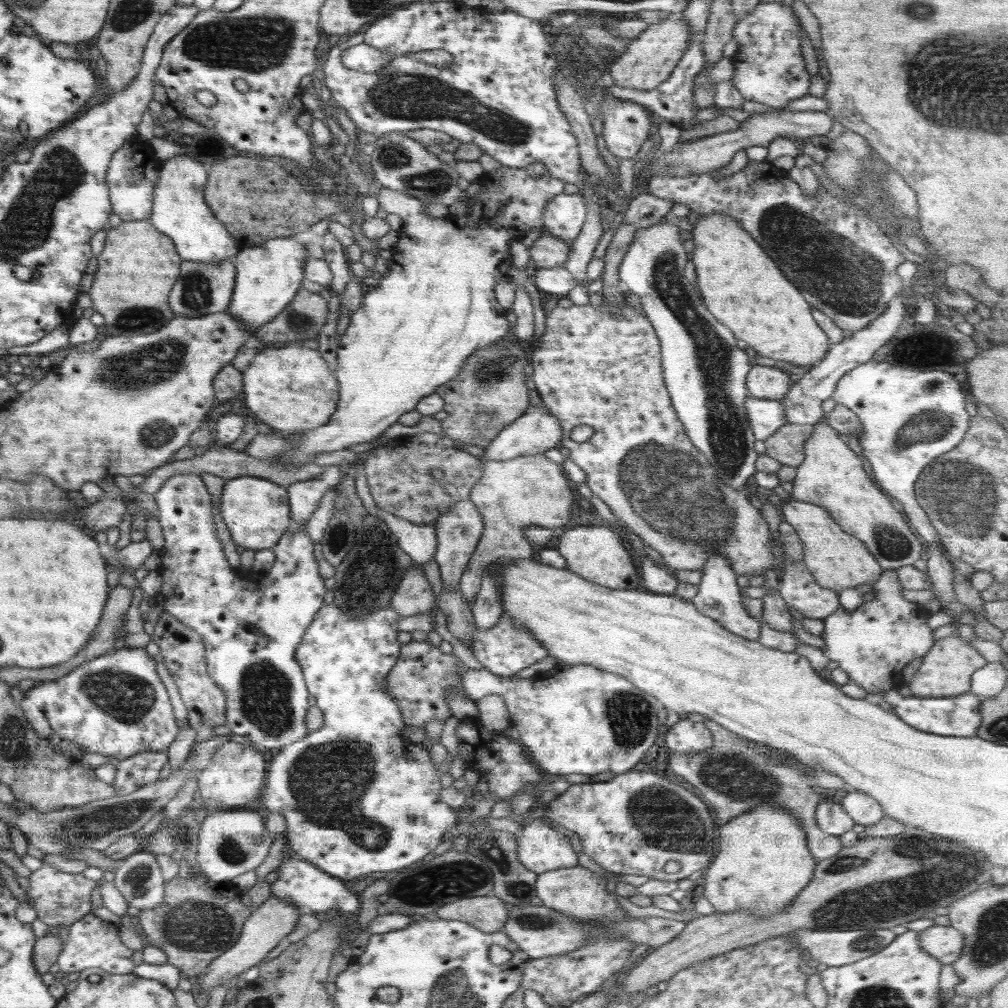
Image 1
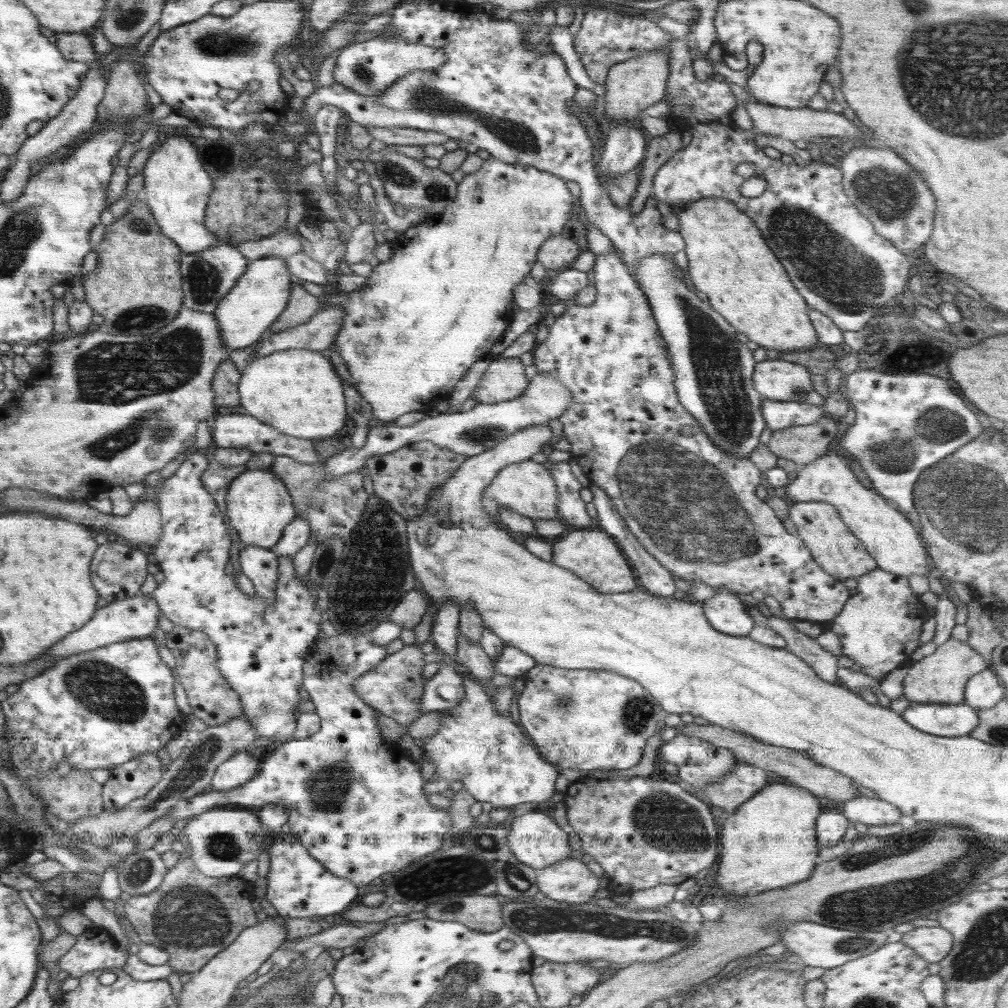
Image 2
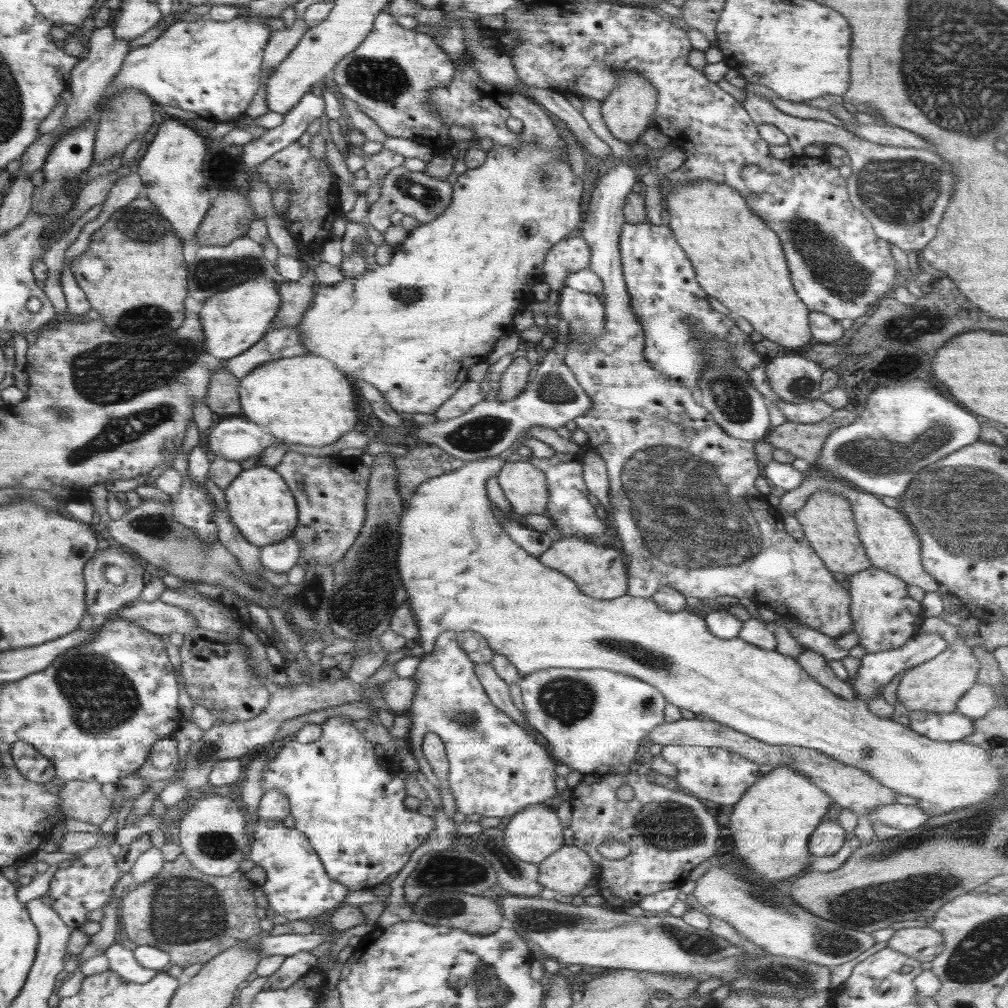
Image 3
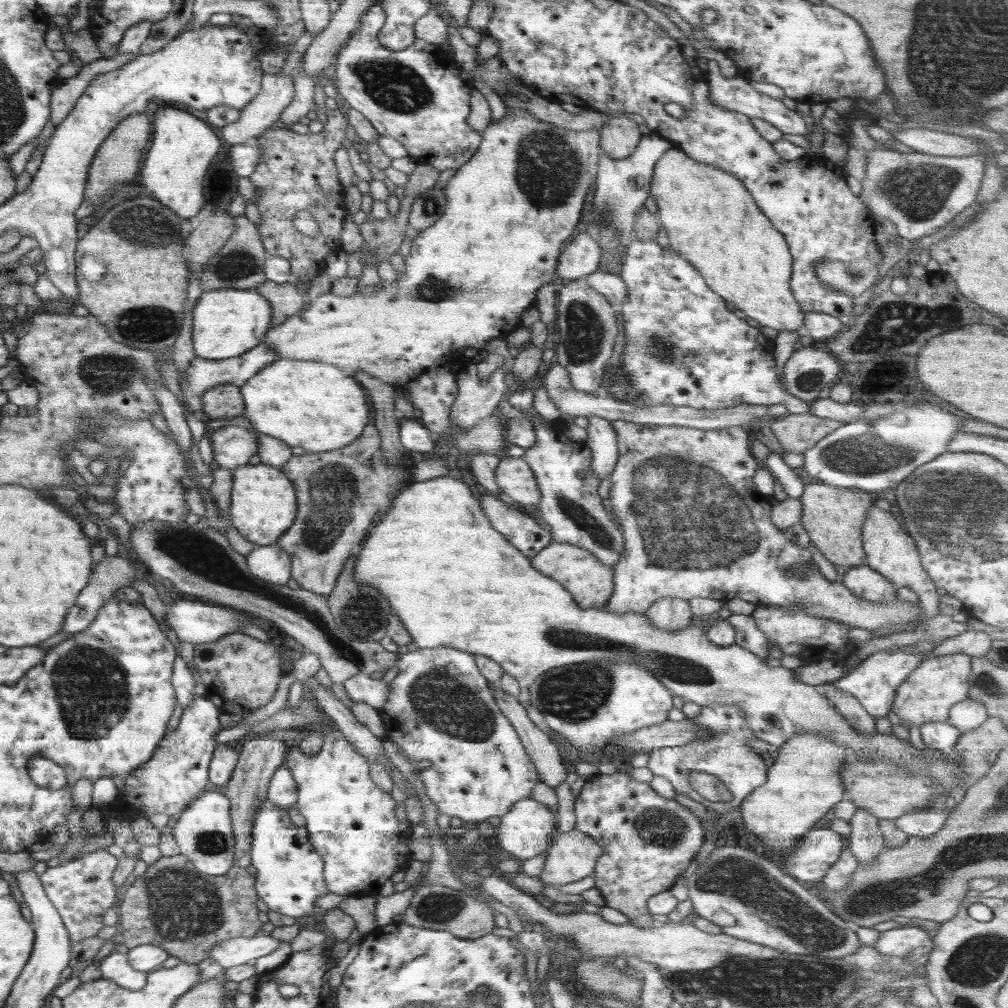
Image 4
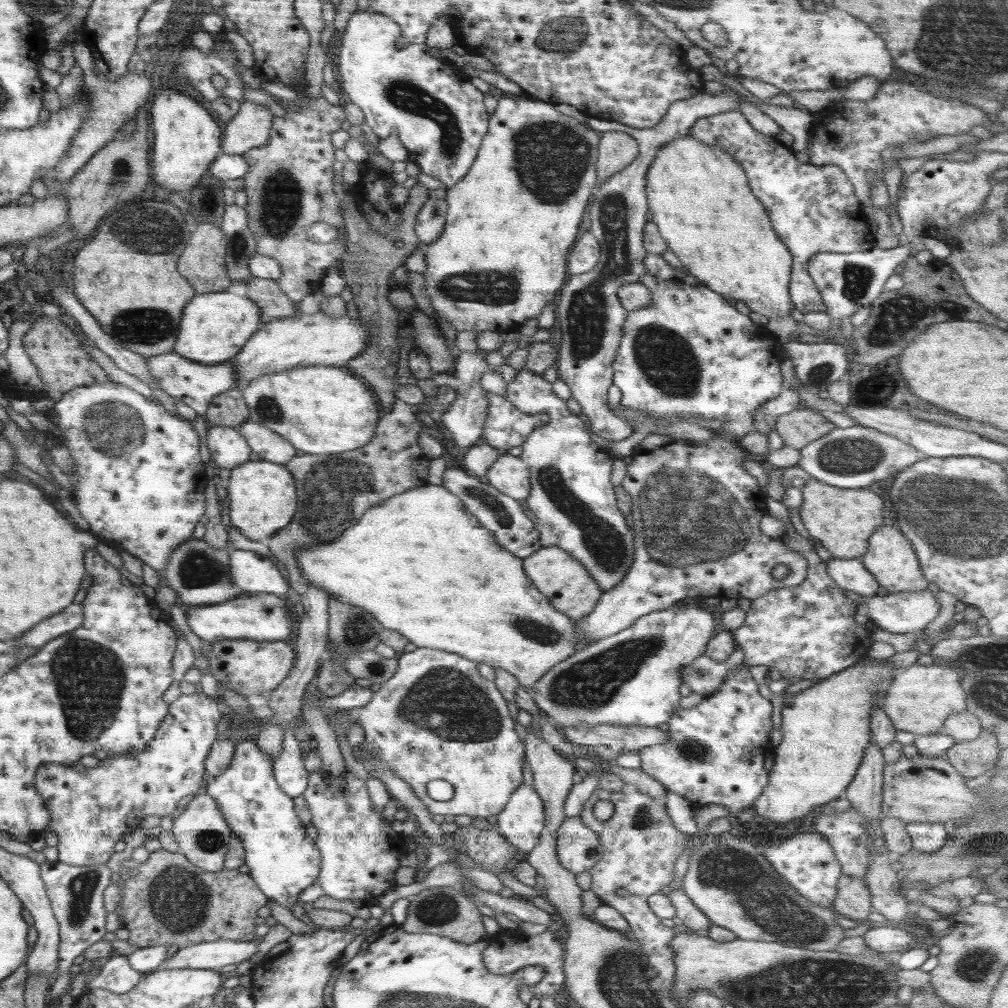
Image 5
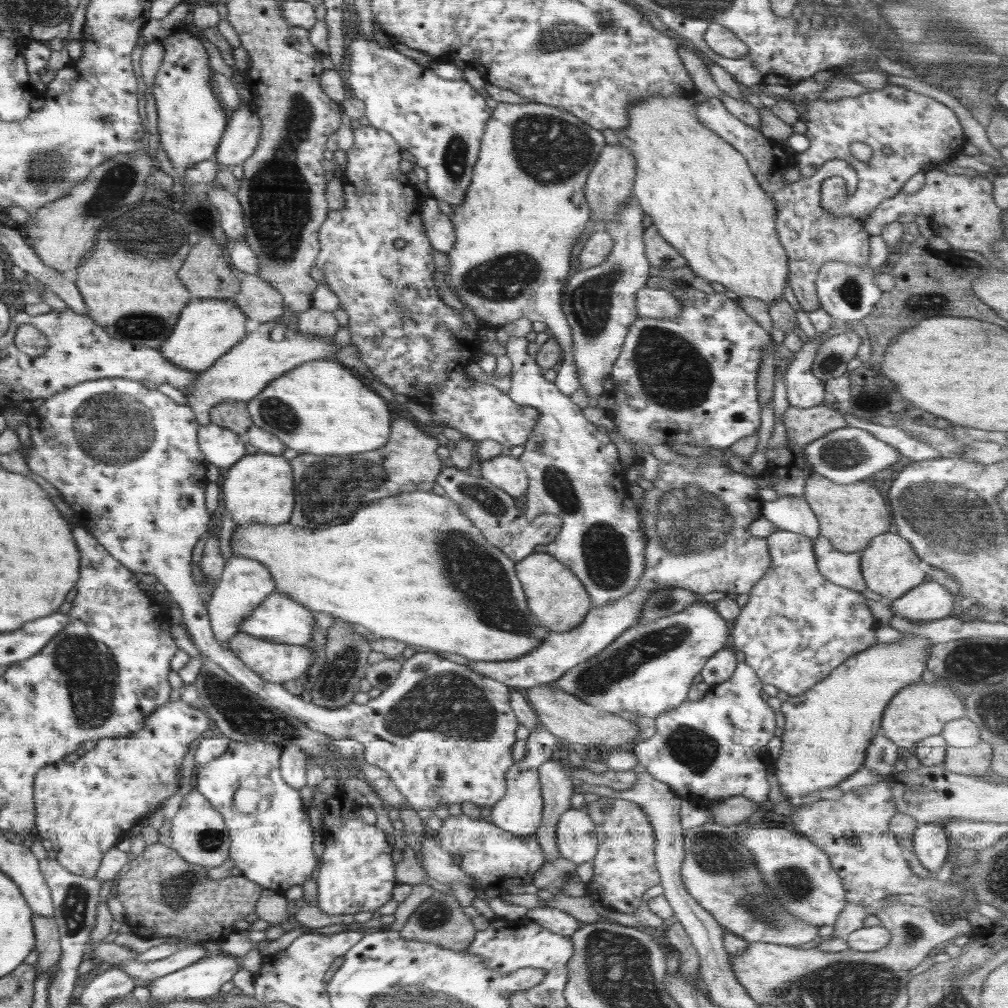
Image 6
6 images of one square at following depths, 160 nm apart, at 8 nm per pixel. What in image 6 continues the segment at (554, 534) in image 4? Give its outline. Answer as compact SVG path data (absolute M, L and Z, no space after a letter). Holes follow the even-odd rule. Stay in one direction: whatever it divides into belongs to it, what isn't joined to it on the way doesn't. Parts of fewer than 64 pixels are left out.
M525 337L510 338L505 346L505 355L512 361L509 397L516 404L531 406L540 413L538 422L523 444L524 452L517 458L526 469L528 479L528 490L525 493L527 510L524 513L528 520L534 520L544 513L560 517L563 523L557 537L547 545L536 546L534 550L536 553L551 554L567 566L588 591L591 608L597 608L630 594L644 572L647 539L641 530L640 511L634 507L629 496L617 446L611 442L608 434L600 433L597 426L584 417L582 409L569 396L562 394L553 382L544 377L545 370L536 364L534 356L527 353L528 344Z

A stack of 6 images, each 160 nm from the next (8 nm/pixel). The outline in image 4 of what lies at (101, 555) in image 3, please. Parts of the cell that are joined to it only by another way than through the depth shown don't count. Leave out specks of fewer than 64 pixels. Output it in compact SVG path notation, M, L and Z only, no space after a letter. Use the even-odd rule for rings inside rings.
M105 555L103 560L107 563L102 565L100 562L96 563L96 570L93 570L91 581L87 584L87 588L84 588L76 601L74 610L69 610L66 616L66 622L64 622L64 632L81 633L88 628L93 620L96 618L98 609L104 606L104 603L112 597L116 597L115 592L118 588L131 586L131 582L135 580L134 568L128 561L121 557L114 557Z

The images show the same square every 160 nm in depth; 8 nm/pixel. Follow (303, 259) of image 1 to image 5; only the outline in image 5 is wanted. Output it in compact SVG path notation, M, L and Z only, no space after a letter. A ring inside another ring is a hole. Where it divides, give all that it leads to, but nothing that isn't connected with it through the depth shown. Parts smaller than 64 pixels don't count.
M228 291L196 295L186 306L174 353L194 362L212 365L230 361L240 353L262 325L259 306L252 299Z

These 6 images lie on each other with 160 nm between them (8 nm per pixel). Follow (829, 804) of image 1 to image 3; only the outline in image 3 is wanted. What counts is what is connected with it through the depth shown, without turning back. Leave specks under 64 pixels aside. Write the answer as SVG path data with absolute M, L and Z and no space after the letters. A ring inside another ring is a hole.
M822 820L808 841L808 852L816 857L828 856L840 850L846 832L834 820Z

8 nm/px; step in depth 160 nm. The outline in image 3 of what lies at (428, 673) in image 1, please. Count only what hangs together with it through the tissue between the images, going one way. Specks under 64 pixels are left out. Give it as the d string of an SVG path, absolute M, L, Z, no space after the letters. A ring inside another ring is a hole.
M382 665L370 676L365 684L354 683L350 678L324 683L320 681L314 687L298 685L292 688L275 688L270 693L270 701L264 707L264 711L256 718L236 723L224 723L222 726L212 726L204 732L202 739L194 742L184 760L184 771L179 782L186 782L187 792L202 790L208 785L211 768L218 762L230 759L247 759L255 754L266 743L275 741L277 733L286 720L290 720L305 714L314 713L347 702L362 701L368 699L379 710L388 710L386 702L382 699L382 686L386 682L398 680L394 673L394 665Z

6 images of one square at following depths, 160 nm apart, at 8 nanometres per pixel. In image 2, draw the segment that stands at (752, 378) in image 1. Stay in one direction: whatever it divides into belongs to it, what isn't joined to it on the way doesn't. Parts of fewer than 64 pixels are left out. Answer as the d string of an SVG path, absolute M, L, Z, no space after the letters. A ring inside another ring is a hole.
M768 355L756 363L753 385L766 399L804 401L809 405L822 407L825 398L815 390L810 375L805 366Z

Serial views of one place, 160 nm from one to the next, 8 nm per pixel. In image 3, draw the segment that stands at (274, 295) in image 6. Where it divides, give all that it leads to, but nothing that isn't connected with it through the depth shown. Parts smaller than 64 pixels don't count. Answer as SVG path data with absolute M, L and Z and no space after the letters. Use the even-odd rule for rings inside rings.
M306 272L300 281L285 281L278 284L281 303L267 332L296 326L303 319L303 314L312 306L318 284L319 281L312 272Z

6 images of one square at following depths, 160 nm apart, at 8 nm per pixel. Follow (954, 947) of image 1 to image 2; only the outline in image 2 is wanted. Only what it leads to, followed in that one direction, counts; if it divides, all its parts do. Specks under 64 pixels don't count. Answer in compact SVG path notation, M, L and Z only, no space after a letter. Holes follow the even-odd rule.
M940 925L916 927L904 933L901 941L929 963L939 963L953 945L952 935Z

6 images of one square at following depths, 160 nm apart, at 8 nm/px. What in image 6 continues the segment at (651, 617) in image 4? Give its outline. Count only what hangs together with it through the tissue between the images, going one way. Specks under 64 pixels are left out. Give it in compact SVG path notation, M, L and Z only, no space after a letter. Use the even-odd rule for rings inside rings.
M701 600L672 616L634 624L596 656L573 666L560 679L547 683L546 686L564 694L572 694L574 698L586 702L601 713L612 714L624 720L641 719L653 723L660 715L676 709L688 699L692 680L696 674L700 674L706 661L726 646L730 627L731 623L724 620L711 604Z

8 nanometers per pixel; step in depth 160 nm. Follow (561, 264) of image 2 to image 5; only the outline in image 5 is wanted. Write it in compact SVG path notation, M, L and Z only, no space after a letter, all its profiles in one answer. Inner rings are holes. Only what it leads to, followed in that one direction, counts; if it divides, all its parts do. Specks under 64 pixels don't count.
M586 232L569 251L567 256L567 272L571 276L590 272L599 262L601 247L594 236Z

